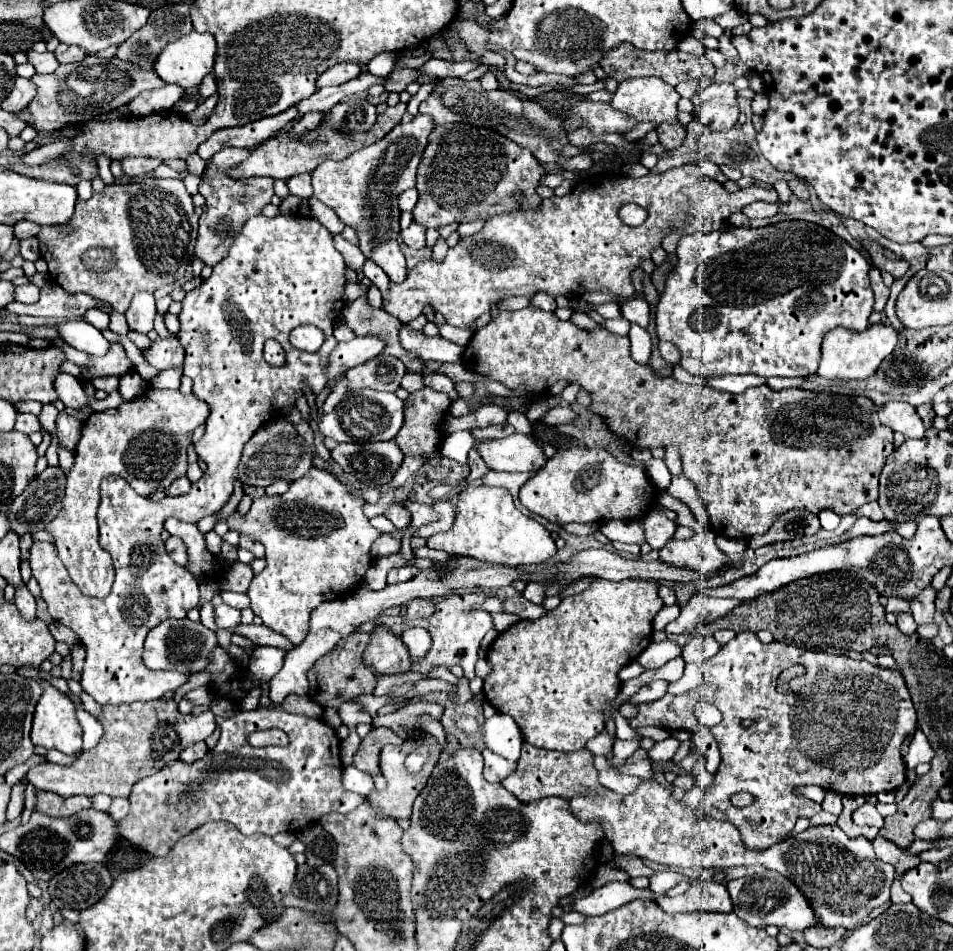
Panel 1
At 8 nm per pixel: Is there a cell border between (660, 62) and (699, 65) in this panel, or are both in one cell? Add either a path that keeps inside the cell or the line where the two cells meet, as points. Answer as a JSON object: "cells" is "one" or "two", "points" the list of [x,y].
{"cells":"one","points":[[678,68]]}

